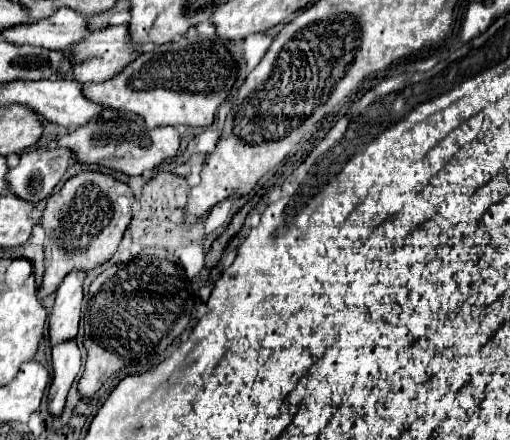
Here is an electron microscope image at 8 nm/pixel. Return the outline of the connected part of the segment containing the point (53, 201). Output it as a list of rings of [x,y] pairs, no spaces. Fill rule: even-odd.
[[[81,172],[69,178],[63,188],[47,200],[43,216],[39,220],[45,230],[45,274],[39,286],[39,300],[43,294],[53,294],[63,278],[71,270],[89,272],[105,264],[117,250],[129,222],[133,192],[127,184],[121,184],[111,174],[103,172]]]

